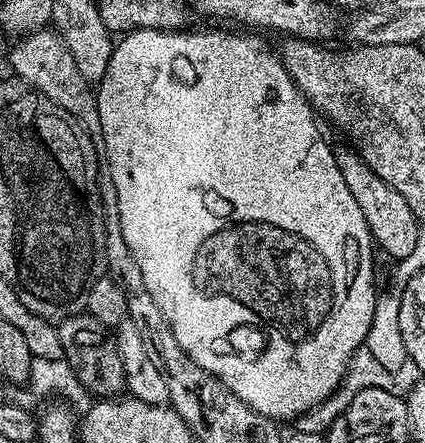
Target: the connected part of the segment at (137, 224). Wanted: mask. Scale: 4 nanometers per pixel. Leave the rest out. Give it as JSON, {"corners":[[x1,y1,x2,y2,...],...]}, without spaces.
{"corners":[[137,28,137,29,136,29,136,31,135,31,135,32,127,32,127,33,125,33,125,35,123,35,123,36,122,36,122,37,121,37,121,39,119,39,119,40,118,40,118,41,117,41,117,43,115,43,115,46,114,46,114,53,113,53,113,54,111,54,111,55,110,55,110,61,109,61,109,62,108,62,108,70,107,70,107,71,106,71,106,73,105,73,105,74,104,74,104,78,103,78,103,79,102,79,102,80,100,80,100,81,97,81,97,84,96,84,96,99,97,99,97,102,98,102,98,117,99,117,99,118,100,118,100,126,101,126,101,127,102,127,102,134,101,134,101,137,100,137,100,144,101,144,101,143,102,143,102,144,103,144,103,145,102,145,102,144,101,144,101,147,102,147,102,148,103,148,103,149,104,149,104,160,105,160,105,163,106,163,106,160,107,160,107,162,108,162,108,163,110,163,110,164,107,164,107,165,108,165,108,171,110,171,110,173,111,173,111,174,112,174,112,182,113,182,113,183,114,183,114,185,115,185,115,186,116,186,116,198,117,198,117,199,118,199,118,213,119,213,119,214,120,214,120,230,121,230,121,231,122,231,122,233,123,233,123,234,124,234,124,242,128,242,128,250,132,250,132,258,136,258,136,263,137,263,137,264,139,264,139,266,140,266,140,274,144,274,144,286,148,286,148,294,152,294,152,298,153,298,153,299,154,299,154,301,155,301,155,302,156,302,156,306,160,306,160,310,164,310,164,318,168,318,168,326,172,326,172,334,176,334,176,342,180,342,180,346,181,346,181,347,182,347,182,348,183,348,183,350,184,350,184,351,185,351,185,352,186,352,186,353,187,353,187,354,188,354,188,358,192,358,192,362,196,362,196,366,204,366,204,370,208,370,208,374,212,374,212,375,213,375,213,376,215,376,215,378,217,378,217,380,219,380,219,381,220,381,220,383,221,383,221,384,223,384,223,385,224,385,224,386,228,386,228,390,232,390,232,394,236,394,236,398,240,398,240,399,241,399,241,400,243,400,243,401,244,401,244,402,245,402,245,404,247,404,247,405,248,405,248,406,252,406,252,410,256,410,256,411,257,411,257,412,259,412,259,413,260,413,260,414,264,414,264,415,265,415,265,416,269,416,269,417,270,417,270,419,271,419,271,420,273,420,273,421,275,421,275,422,283,422,283,421,282,421,282,420,289,420,289,422,290,422,290,421,293,421,293,420,294,420,294,419,295,419,295,418,297,418,297,417,298,417,298,416,300,416,300,415,302,415,302,414,304,414,304,412,305,412,305,411,308,411,308,410,309,410,309,408,310,408,310,407,312,407,312,406,316,406,316,404,317,404,317,403,324,403,324,402,325,402,325,401,326,401,326,400,327,400,327,399,329,399,329,397,330,397,330,396,331,396,331,395,333,395,333,394,334,394,334,393,335,393,335,392,336,392,336,391,337,391,337,389,338,389,338,385,339,385,339,384,340,384,340,382,341,382,341,380,342,380,342,378,343,378,343,376,344,376,344,374,345,374,345,372,346,372,346,368,347,368,347,367,348,367,348,365,349,365,349,362,350,362,350,359,351,359,351,358,352,358,352,357,353,357,353,354,354,354,354,352,355,352,355,351,357,351,357,349,358,349,358,348,359,348,359,347,361,347,361,346,362,346,362,345,365,345,365,342,366,342,366,335,367,335,367,334,368,334,368,332,369,332,369,327,370,327,370,326,372,326,372,322,373,322,373,312,374,312,374,305,375,305,375,299,376,299,376,289,375,289,375,290,374,290,374,252,375,252,375,253,376,253,376,245,375,245,375,243,374,243,374,241,373,241,373,239,372,239,372,237,371,237,371,234,370,234,370,227,369,227,369,226,368,226,368,222,364,222,364,213,363,213,363,212,361,212,361,210,360,210,360,205,359,205,359,204,357,204,357,202,356,202,356,198,352,198,352,193,350,193,350,191,349,191,349,190,348,190,348,186,347,186,347,185,346,185,346,184,345,184,345,182,344,182,344,174,340,174,340,166,336,166,336,158,335,158,335,157,334,157,334,153,335,153,335,149,334,149,334,148,333,148,333,147,331,147,331,148,330,148,330,144,329,144,329,142,328,142,328,141,326,141,326,140,325,140,325,138,324,138,324,137,322,137,322,132,321,132,321,130,320,130,320,129,318,129,318,124,317,124,317,122,316,122,316,121,314,121,314,116,315,116,315,117,316,117,316,112,315,112,315,109,313,109,313,108,311,108,311,106,310,106,310,101,309,101,309,100,307,100,307,99,306,99,306,97,305,97,305,96,303,96,303,94,302,94,302,91,301,91,301,90,299,90,299,88,298,88,298,87,297,87,297,86,295,86,295,85,294,85,294,79,292,79,292,77,291,77,291,76,290,76,290,75,289,75,289,74,288,74,288,70,287,70,287,69,286,69,286,67,285,67,285,66,284,66,284,65,282,65,282,57,281,57,281,55,279,55,279,53,278,53,278,52,277,52,277,51,274,51,274,52,270,52,270,48,269,48,269,46,268,46,268,45,266,45,266,44,265,44,265,42,264,42,264,41,262,41,262,40,261,40,261,38,260,38,260,37,258,37,258,34,252,34,252,35,256,35,256,36,249,36,249,34,248,34,248,33,246,33,246,32,249,32,249,31,246,31,246,30,240,30,240,31,244,31,244,32,225,32,225,30,224,30,224,29,222,29,222,28,202,28,202,29,200,29,200,30,199,30,199,32,190,32,190,31,191,31,191,30,179,30,179,31,176,31,176,32,165,32,165,31,164,31,164,30,152,30,152,29,151,29,151,28]]}

